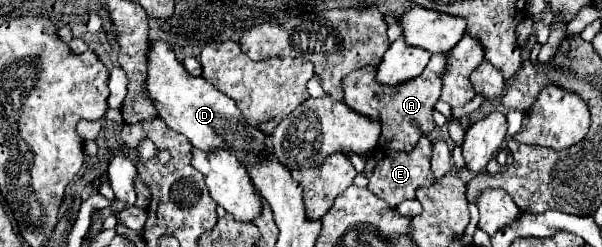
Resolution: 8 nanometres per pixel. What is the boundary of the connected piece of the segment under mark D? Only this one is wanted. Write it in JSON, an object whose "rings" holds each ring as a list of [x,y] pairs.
{"rings":[[[149,40],[147,92],[149,98],[153,98],[157,116],[163,118],[171,130],[187,136],[195,148],[201,148],[205,152],[227,148],[239,158],[239,162],[255,162],[263,152],[267,152],[265,134],[259,128],[251,128],[243,120],[239,108],[229,96],[213,88],[205,78],[191,76],[183,64],[177,62],[175,52],[165,40]]]}

